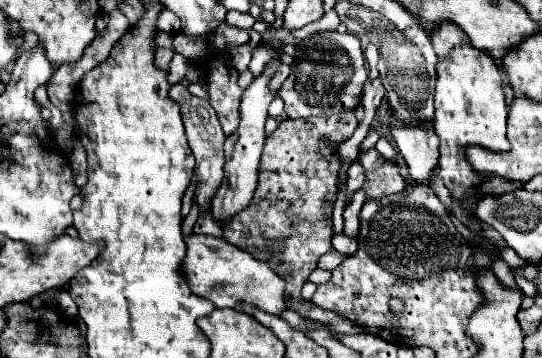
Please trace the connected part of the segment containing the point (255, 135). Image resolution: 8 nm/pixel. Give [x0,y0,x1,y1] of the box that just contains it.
[211,58,281,224]

